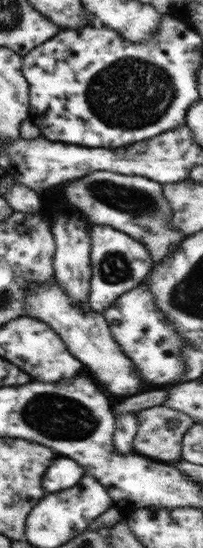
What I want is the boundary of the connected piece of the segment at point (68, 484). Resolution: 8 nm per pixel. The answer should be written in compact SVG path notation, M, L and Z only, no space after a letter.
M62 457L48 467L46 475L43 475L42 487L46 493L57 493L74 487L84 475L86 471L79 463Z

